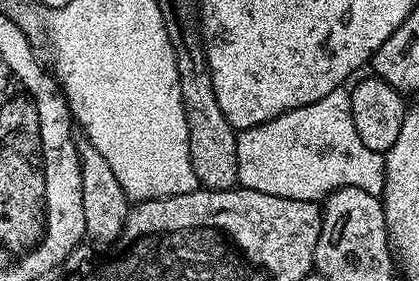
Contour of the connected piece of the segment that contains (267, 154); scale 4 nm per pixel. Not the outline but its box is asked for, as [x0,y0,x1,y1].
[237,88,385,202]

